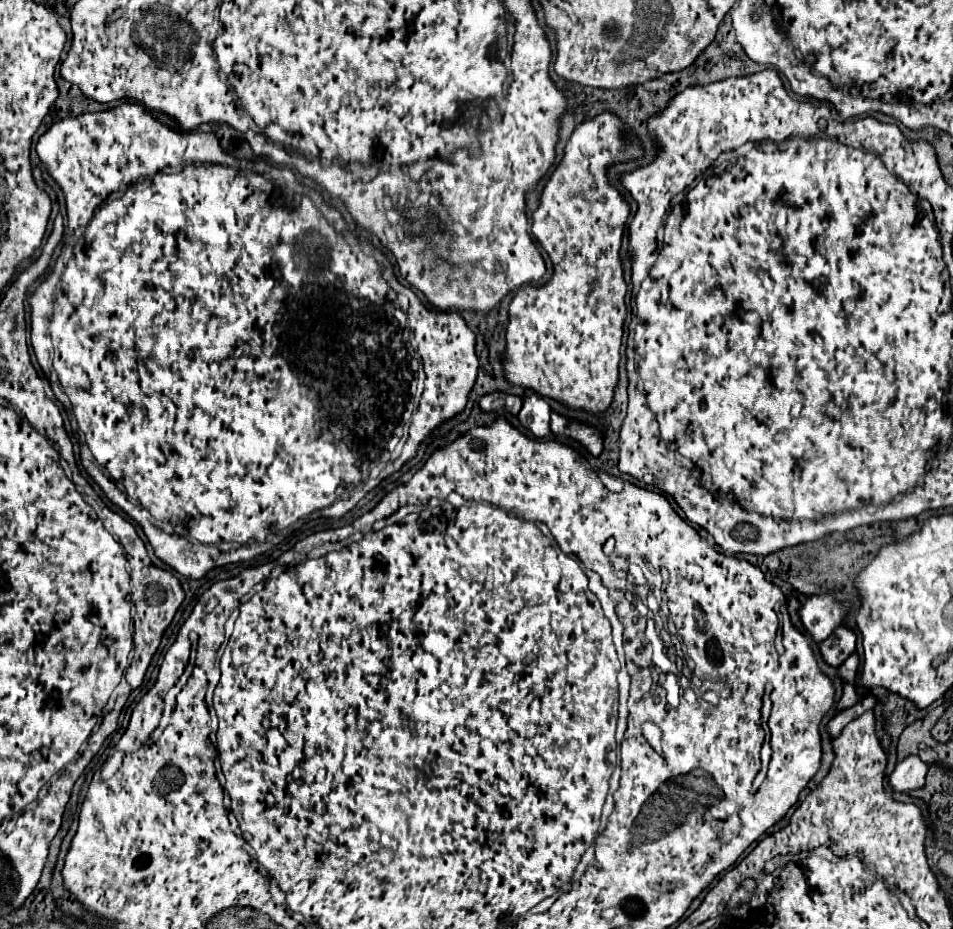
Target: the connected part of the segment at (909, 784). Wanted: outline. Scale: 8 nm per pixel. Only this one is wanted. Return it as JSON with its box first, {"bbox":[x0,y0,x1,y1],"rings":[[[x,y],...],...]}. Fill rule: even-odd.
{"bbox":[889,756,929,792],"rings":[[[907,756],[891,772],[889,786],[893,792],[909,792],[909,790],[923,788],[927,770],[929,770],[929,766],[923,764],[919,756]]]}

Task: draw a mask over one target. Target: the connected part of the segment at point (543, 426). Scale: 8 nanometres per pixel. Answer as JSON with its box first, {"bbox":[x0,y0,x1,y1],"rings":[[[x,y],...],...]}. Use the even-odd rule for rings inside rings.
{"bbox":[519,394,551,438],"rings":[[[533,394],[523,402],[519,422],[521,426],[529,428],[535,438],[545,438],[549,434],[549,416],[551,416],[549,404],[541,396]]]}

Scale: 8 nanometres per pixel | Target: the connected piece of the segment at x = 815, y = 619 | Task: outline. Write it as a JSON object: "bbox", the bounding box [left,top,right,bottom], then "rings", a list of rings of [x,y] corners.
{"bbox":[799,594,847,642],"rings":[[[831,594],[811,596],[799,610],[799,618],[807,636],[813,642],[823,642],[845,618],[847,608],[839,604]]]}

